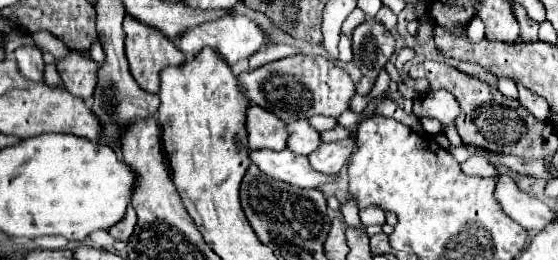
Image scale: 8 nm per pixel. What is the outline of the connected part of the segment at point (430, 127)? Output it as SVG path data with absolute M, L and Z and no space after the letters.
M420 117L420 123L422 123L424 131L430 133L430 135L442 133L442 123L438 119L434 119L434 117Z

